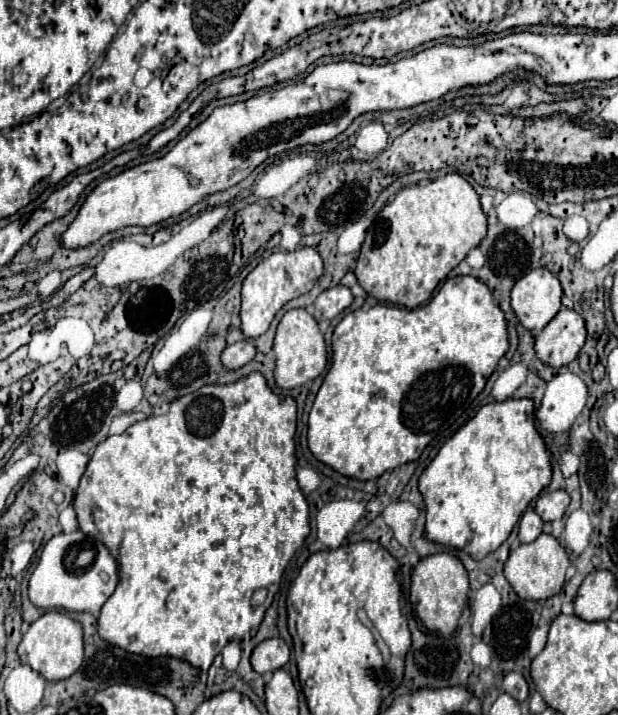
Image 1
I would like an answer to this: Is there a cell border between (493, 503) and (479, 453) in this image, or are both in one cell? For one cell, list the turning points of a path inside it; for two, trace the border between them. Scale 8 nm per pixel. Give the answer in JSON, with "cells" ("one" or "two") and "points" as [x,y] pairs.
{"cells":"one","points":[[481,478]]}

